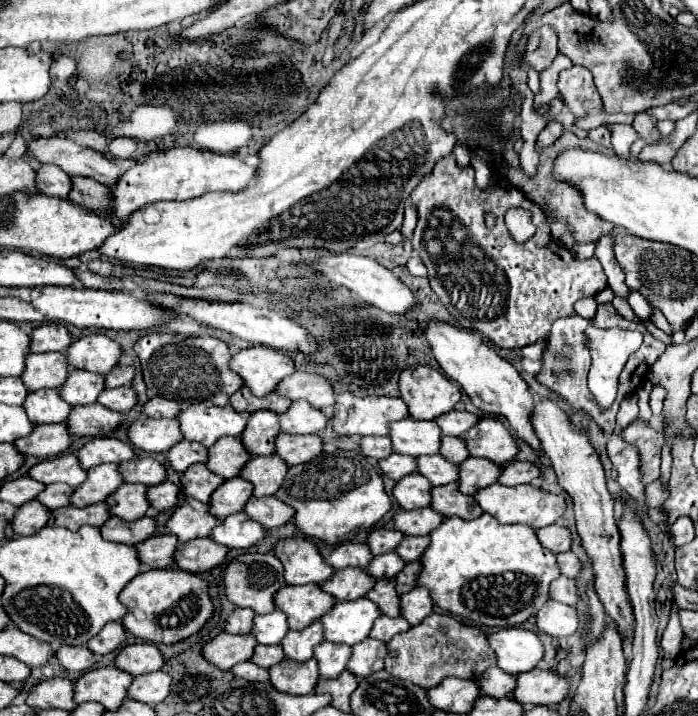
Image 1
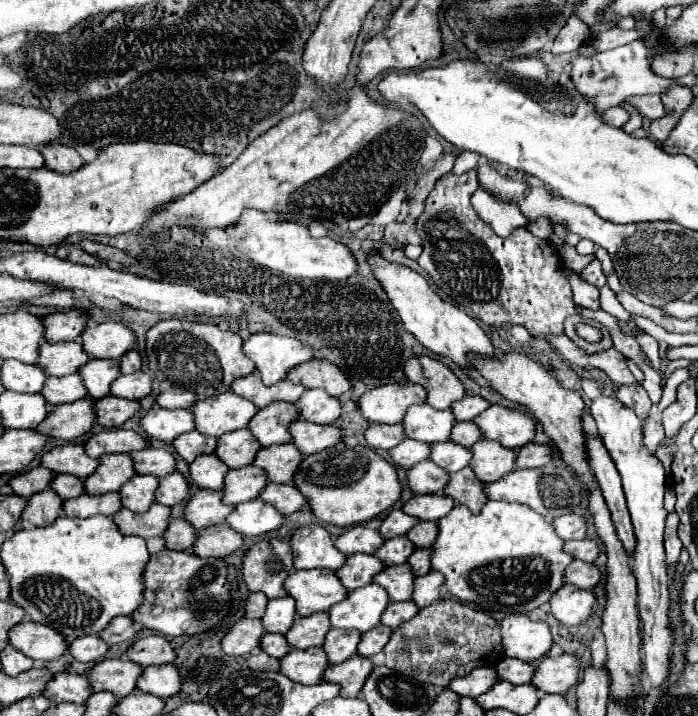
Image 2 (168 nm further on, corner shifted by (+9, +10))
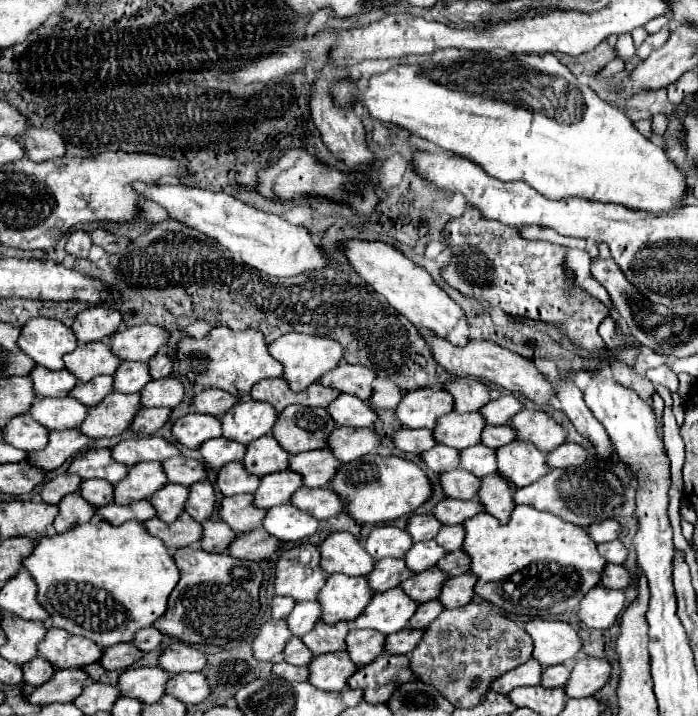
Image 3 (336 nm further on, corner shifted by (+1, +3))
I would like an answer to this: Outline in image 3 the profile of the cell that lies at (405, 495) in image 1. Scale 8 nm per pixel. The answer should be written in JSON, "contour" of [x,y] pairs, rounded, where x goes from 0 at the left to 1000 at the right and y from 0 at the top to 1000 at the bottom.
{"contour":[[[649,655],[632,663],[632,677],[640,694],[649,697],[681,697],[683,683],[689,680],[689,669],[666,655]]]}

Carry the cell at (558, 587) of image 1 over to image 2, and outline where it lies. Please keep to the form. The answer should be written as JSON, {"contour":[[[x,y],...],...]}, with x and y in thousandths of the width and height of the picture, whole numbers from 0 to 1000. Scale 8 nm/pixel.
{"contour":[[[821,782],[812,793],[809,793],[809,816],[821,816],[832,824],[847,824],[861,807],[861,799],[841,785],[832,782]]]}

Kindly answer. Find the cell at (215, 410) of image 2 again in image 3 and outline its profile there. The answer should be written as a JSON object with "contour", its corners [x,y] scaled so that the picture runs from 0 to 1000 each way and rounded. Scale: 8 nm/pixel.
{"contour":[[[365,557],[345,560],[317,582],[319,610],[354,622],[357,616],[365,616],[388,605],[394,588],[397,588],[397,574],[391,566]]]}

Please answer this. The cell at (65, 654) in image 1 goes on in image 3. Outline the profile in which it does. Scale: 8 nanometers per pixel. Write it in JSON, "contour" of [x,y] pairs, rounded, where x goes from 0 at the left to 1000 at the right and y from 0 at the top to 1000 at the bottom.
{"contour":[[[173,898],[148,909],[145,929],[156,937],[179,937],[188,932],[188,926],[199,923],[202,918],[205,912],[191,898]]]}

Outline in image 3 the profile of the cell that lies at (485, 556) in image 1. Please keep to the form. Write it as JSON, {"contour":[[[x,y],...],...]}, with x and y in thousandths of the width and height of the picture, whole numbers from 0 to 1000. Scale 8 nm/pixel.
{"contour":[[[741,705],[732,728],[723,733],[701,716],[686,716],[678,725],[669,725],[663,733],[669,739],[663,764],[675,775],[675,800],[686,806],[681,828],[726,859],[758,859],[784,865],[809,853],[821,853],[830,848],[832,834],[838,834],[844,823],[858,817],[861,800],[870,789],[870,784],[855,772],[855,758],[847,756],[838,736],[807,728],[792,716],[769,714],[758,705]]]}

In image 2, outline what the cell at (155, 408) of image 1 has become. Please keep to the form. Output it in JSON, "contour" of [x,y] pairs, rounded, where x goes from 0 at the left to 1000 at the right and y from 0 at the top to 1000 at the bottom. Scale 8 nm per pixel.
{"contour":[[[242,542],[231,550],[225,550],[222,561],[231,570],[274,570],[274,564],[279,561],[279,553],[259,542]]]}

